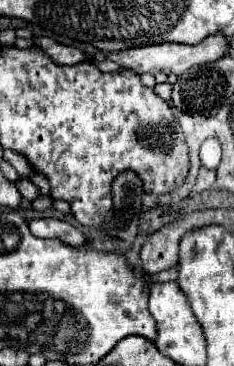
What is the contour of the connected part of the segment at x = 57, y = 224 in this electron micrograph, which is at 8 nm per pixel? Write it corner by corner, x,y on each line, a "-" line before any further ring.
55,218
29,220
29,228
31,228
31,234
37,238
57,238
57,240
71,244
71,246
77,246
77,248
81,248
87,240
79,228
75,228
69,222
55,220

